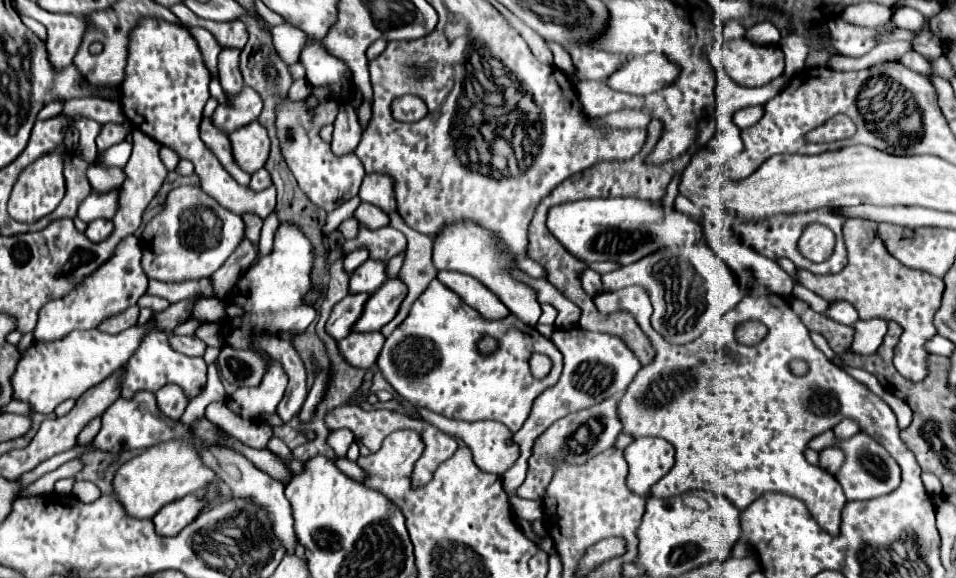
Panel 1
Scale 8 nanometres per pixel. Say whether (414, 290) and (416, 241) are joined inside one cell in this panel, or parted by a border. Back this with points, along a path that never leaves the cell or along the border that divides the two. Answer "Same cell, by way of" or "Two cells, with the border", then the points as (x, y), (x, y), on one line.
Same cell, by way of (413, 273), (422, 260)

